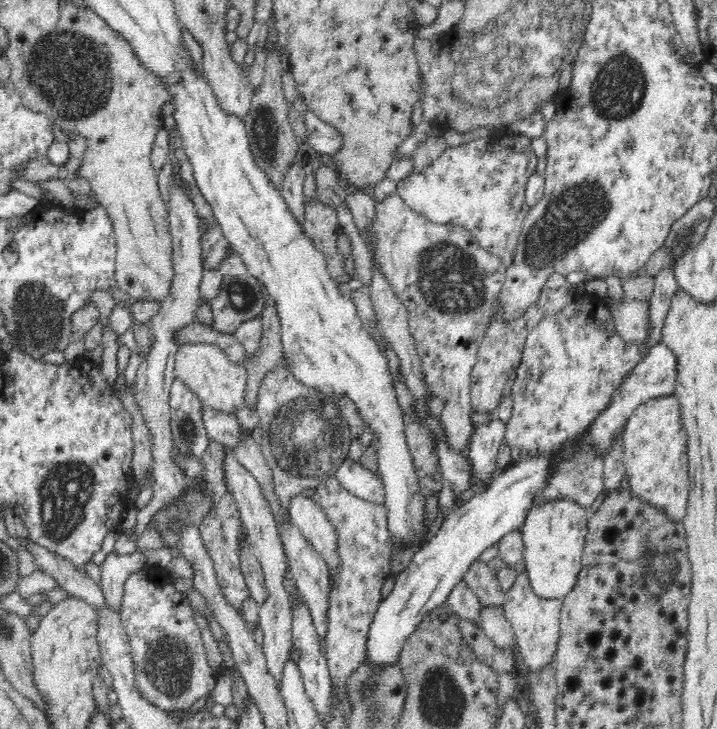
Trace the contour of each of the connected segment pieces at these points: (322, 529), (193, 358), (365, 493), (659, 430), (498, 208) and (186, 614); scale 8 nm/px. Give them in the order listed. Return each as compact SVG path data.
M302 494L290 499L287 512L290 514L290 522L300 529L306 540L318 551L322 560L326 561L333 583L333 578L339 573L337 532L328 521L322 507L312 498Z
M186 343L179 346L175 356L174 373L190 391L200 399L204 407L225 413L245 406L247 376L244 365L232 363L226 353L212 343Z
M347 457L335 472L335 477L346 490L358 498L374 504L384 505L386 502L384 497L386 491L380 477L364 468L359 462L352 463Z
M675 395L648 400L629 416L621 436L625 484L639 499L666 512L668 518L682 521L689 497L689 456L687 432Z
M498 136L498 140L493 140L493 137L481 137L477 140L473 140L465 145L459 147L446 148L444 152L436 159L434 159L427 168L421 173L410 173L406 178L397 181L397 193L402 197L404 203L406 203L412 210L422 212L426 219L432 220L438 224L454 223L455 225L461 226L466 230L469 230L474 236L474 239L478 241L478 245L484 248L487 252L495 255L501 260L501 263L507 268L514 262L514 254L516 254L516 248L518 247L518 240L523 227L523 220L525 219L526 213L530 206L525 199L525 188L528 179L536 170L536 163L538 160L537 154L531 147L531 139L525 136Z
M144 566L131 574L123 588L121 616L128 635L139 693L166 712L189 710L200 698L212 694L216 684L208 665L201 628L194 620L186 594L176 591L165 570Z

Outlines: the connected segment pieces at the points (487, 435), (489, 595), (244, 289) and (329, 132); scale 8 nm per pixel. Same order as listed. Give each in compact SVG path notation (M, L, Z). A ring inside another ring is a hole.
M496 416L474 429L465 455L472 467L473 483L482 482L483 488L492 482L492 474L497 468L497 454L502 439L505 438L506 425Z
M480 559L470 565L469 570L464 573L463 581L480 599L482 605L503 606L506 595L501 591L496 573Z
M251 275L225 276L220 292L212 301L212 327L222 333L234 334L248 320L261 316L265 308L261 283Z
M301 104L299 106L301 111L304 110L306 113L304 119L306 119L306 128L309 131L306 141L311 146L312 153L321 159L336 154L342 148L342 133L332 125L326 124L326 121L318 120L318 117L314 116L309 109L304 109Z

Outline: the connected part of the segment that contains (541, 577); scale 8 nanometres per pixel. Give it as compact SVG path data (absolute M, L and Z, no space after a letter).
M566 498L552 499L529 510L520 528L524 543L522 562L536 596L563 599L574 588L582 570L589 518L584 507Z

